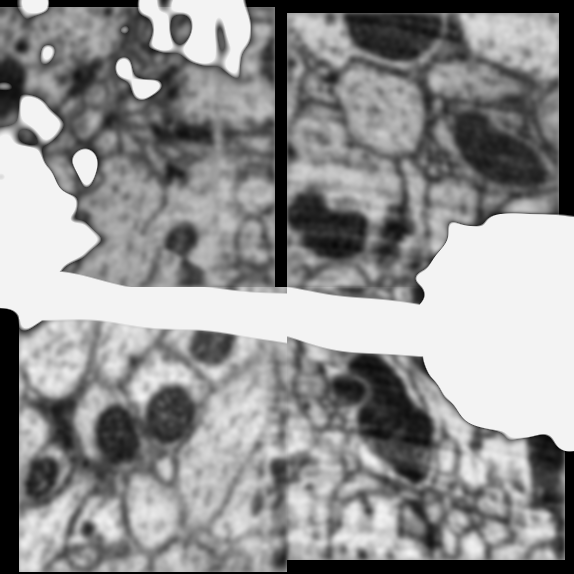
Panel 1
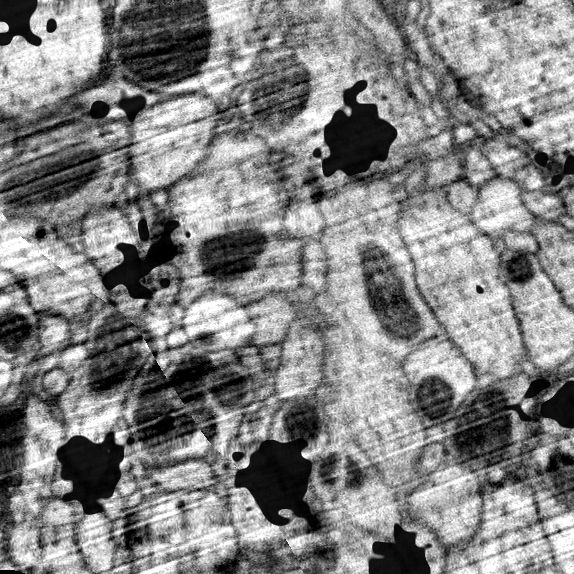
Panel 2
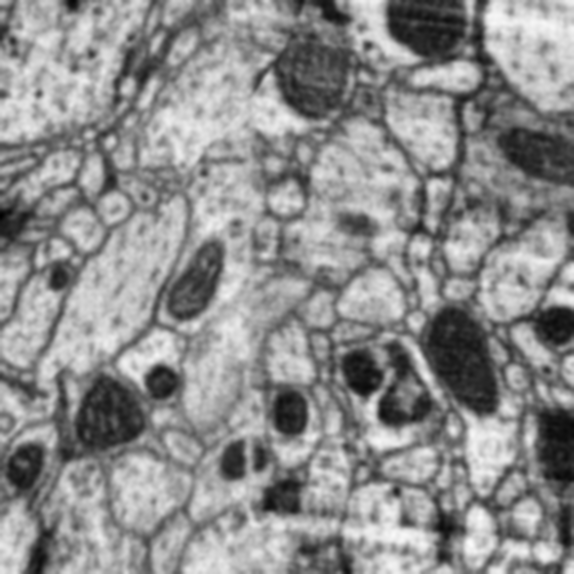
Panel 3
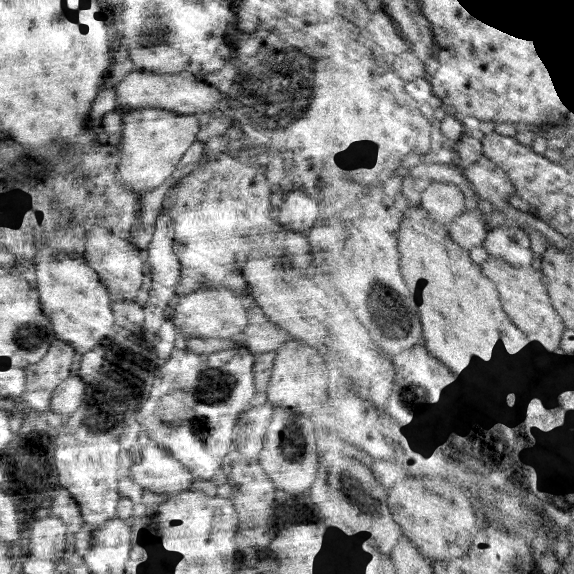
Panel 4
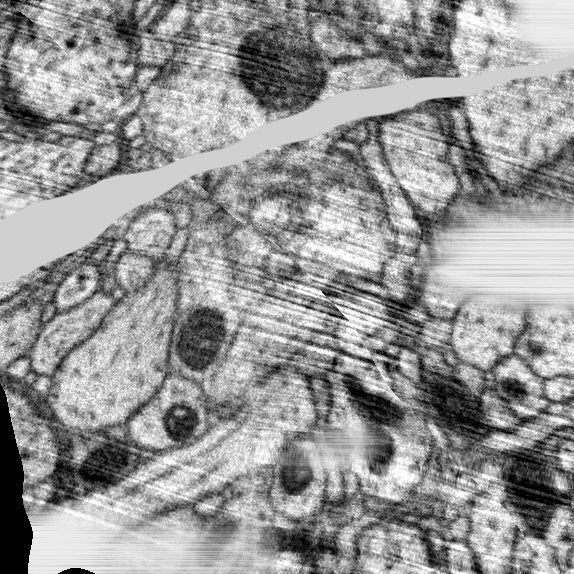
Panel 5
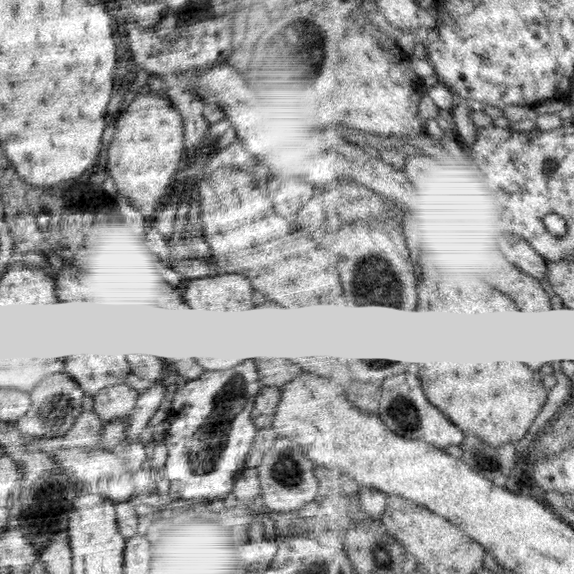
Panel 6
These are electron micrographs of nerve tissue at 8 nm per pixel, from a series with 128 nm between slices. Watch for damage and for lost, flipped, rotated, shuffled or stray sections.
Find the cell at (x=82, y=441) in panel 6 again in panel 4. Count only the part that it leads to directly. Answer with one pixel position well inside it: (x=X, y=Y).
(x=64, y=398)

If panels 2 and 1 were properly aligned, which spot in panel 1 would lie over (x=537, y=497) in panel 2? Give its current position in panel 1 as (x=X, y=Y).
(x=70, y=513)

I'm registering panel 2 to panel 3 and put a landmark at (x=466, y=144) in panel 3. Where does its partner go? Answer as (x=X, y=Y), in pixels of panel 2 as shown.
(x=123, y=166)

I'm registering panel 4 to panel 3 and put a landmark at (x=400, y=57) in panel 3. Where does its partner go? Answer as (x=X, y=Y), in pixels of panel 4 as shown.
(x=182, y=71)

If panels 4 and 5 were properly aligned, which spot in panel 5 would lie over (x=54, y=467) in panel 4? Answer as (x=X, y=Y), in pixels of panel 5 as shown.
(x=515, y=475)

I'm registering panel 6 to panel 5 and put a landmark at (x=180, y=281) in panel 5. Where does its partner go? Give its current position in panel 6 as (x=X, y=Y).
(x=404, y=227)

